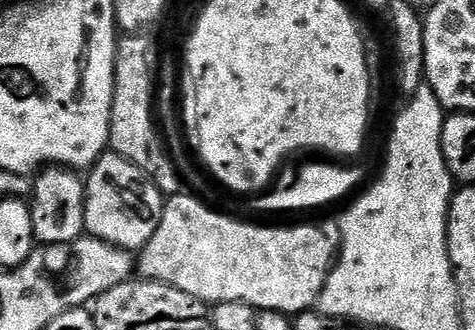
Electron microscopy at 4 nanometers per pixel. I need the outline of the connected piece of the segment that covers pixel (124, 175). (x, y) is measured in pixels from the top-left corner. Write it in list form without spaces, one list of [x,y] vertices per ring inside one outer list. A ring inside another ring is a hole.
[[[112,149],[88,168],[85,179],[85,230],[94,239],[102,239],[125,251],[140,252],[147,246],[163,217],[166,196],[135,164]]]

